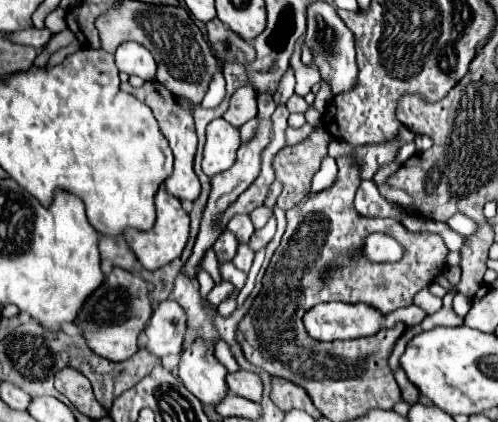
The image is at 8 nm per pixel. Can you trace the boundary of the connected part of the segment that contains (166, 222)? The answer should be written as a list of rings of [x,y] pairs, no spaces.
[[[160,186],[154,200],[156,200],[156,224],[146,232],[134,230],[134,228],[126,228],[126,232],[124,232],[124,238],[130,246],[130,250],[136,254],[136,258],[142,262],[142,266],[146,270],[158,270],[158,268],[166,266],[168,262],[172,262],[174,258],[178,258],[188,242],[188,232],[190,232],[190,218],[178,198],[170,196],[166,192],[166,188]]]

